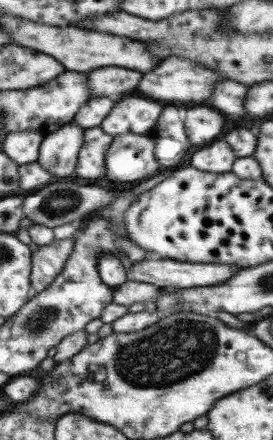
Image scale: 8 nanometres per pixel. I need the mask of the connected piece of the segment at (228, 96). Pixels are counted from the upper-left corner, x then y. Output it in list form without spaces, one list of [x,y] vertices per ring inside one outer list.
[[[219,81],[217,89],[207,99],[207,105],[229,113],[229,115],[243,115],[243,99],[247,93],[247,85],[237,81]]]

